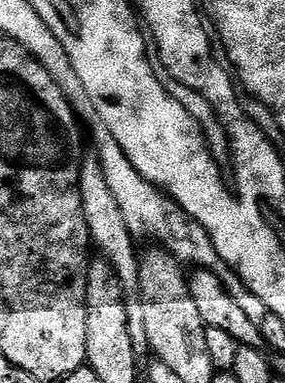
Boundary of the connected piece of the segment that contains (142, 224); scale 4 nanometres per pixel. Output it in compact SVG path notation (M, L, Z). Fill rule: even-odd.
M101 120L95 121L94 138L98 141L96 157L104 168L104 180L108 180L108 188L112 188L112 196L116 196L116 204L120 204L120 212L123 213L132 235L136 238L144 236L160 240L159 243L187 267L210 270L216 276L220 276L222 282L229 283L232 278L231 271L216 252L208 232L199 222L195 218L190 218L169 194L153 186L136 170L114 139L112 132L108 132L108 128Z

